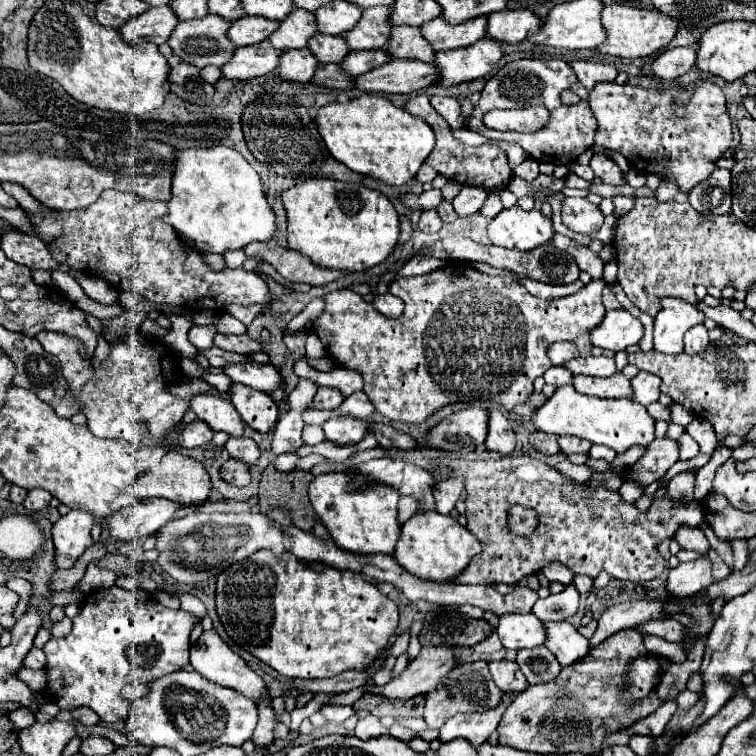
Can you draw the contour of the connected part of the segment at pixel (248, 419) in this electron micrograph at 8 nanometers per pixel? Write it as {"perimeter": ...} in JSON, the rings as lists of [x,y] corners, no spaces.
{"perimeter":[[[233,384],[233,388],[229,390],[229,396],[233,406],[241,414],[243,422],[253,430],[265,434],[275,426],[279,410],[267,392],[259,392],[243,384]]]}

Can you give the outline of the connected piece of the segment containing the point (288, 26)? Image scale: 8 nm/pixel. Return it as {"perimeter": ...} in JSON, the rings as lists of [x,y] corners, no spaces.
{"perimeter":[[[295,8],[295,12],[287,16],[287,20],[281,20],[279,26],[281,28],[277,28],[267,40],[275,50],[281,50],[281,52],[291,48],[303,48],[307,40],[313,34],[317,34],[317,22],[313,12],[299,10],[299,8]]]}

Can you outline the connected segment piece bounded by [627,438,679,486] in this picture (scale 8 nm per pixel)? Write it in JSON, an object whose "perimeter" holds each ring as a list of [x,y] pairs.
{"perimeter":[[[659,438],[647,446],[645,456],[629,468],[627,480],[635,480],[641,484],[651,484],[665,476],[665,472],[679,460],[679,444],[671,438]]]}

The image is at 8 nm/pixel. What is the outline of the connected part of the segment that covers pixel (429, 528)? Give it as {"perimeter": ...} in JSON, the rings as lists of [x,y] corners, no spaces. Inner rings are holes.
{"perimeter":[[[419,512],[403,524],[403,532],[395,548],[395,560],[417,578],[431,582],[451,582],[455,576],[459,576],[461,568],[467,568],[469,560],[479,552],[479,540],[455,518],[439,512]]]}

